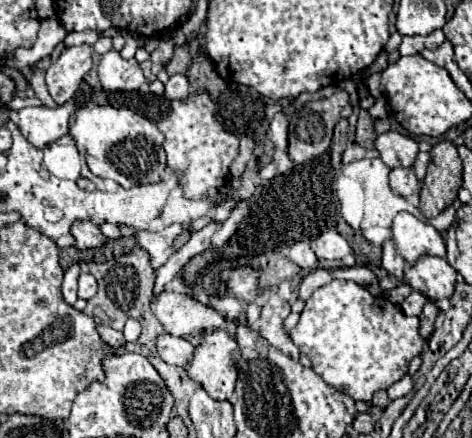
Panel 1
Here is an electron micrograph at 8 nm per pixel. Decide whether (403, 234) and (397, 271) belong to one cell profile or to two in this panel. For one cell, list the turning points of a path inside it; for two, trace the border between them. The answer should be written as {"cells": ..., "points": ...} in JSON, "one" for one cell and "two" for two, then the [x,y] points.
{"cells":"two","points":[[392,239],[394,245],[396,246],[397,254],[399,256],[404,257],[404,259],[407,261],[408,266]]}

